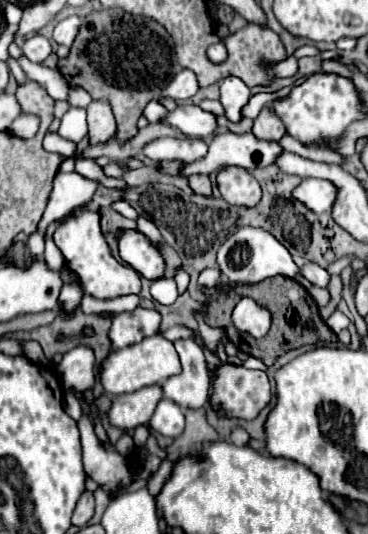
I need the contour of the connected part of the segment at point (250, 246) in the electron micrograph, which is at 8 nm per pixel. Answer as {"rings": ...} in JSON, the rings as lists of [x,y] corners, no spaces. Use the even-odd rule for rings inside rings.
{"rings":[[[240,228],[234,236],[230,236],[222,248],[218,250],[218,266],[230,282],[244,282],[244,284],[258,284],[266,278],[284,276],[294,278],[298,276],[298,266],[292,262],[290,252],[266,230],[262,228]]]}

